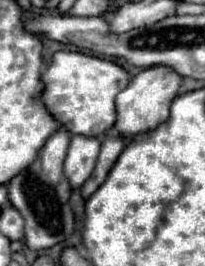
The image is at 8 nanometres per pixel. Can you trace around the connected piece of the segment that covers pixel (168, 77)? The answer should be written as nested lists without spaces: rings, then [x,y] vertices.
[[[148,67],[130,79],[128,87],[116,95],[116,123],[114,129],[122,139],[134,139],[140,133],[154,131],[160,123],[168,119],[170,103],[178,93],[182,77],[170,67]]]

